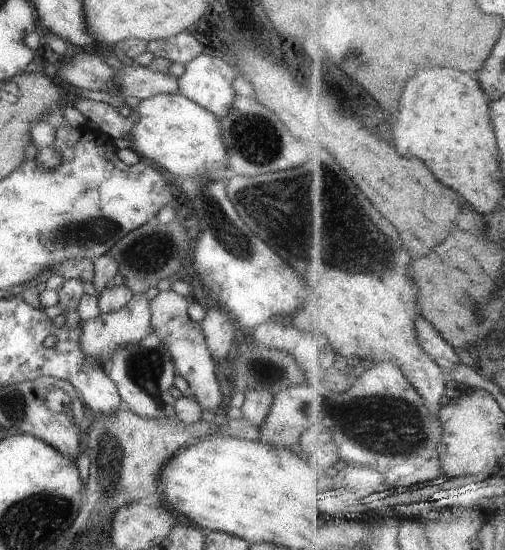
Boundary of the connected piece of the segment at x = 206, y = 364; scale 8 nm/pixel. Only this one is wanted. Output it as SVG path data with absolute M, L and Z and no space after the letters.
M171 289L158 291L158 294L149 300L150 324L153 332L170 353L175 376L181 376L187 382L189 393L194 395L201 410L213 411L221 399L218 383L214 377L215 362L206 348L199 323L190 320L187 315L187 305L188 302Z

